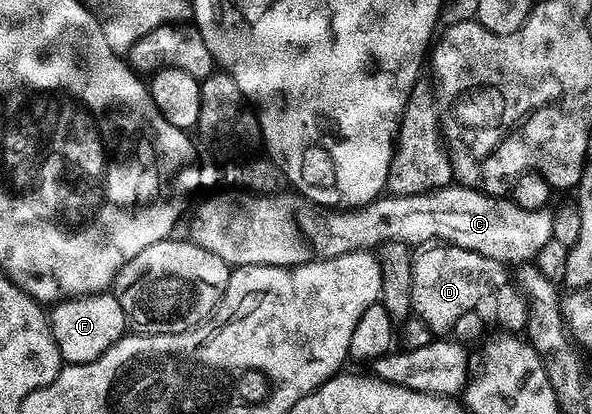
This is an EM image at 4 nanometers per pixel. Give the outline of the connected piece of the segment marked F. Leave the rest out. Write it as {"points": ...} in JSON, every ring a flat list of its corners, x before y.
{"points":[[108,290,60,298,51,308,47,313,48,325,52,328,54,342,64,364,94,362,99,356,106,354,106,350,114,346,114,342,121,340,128,328,128,320,118,306,118,298]]}

